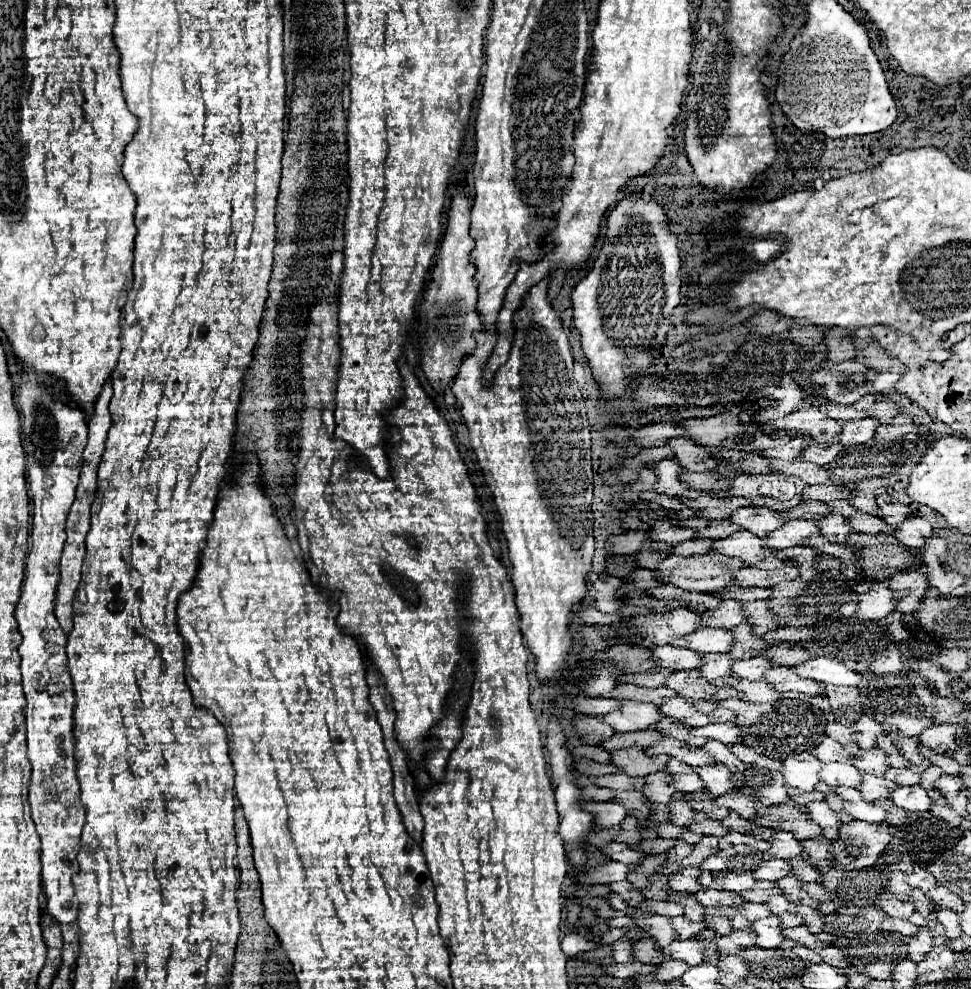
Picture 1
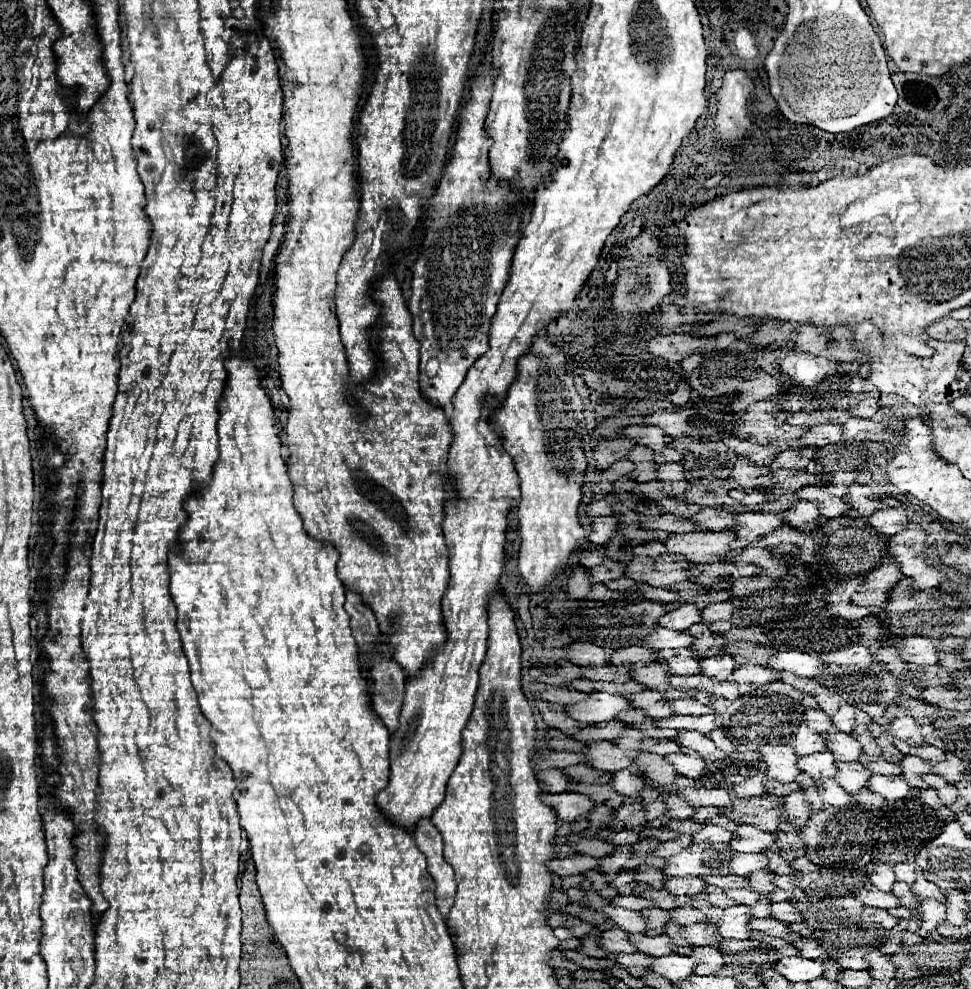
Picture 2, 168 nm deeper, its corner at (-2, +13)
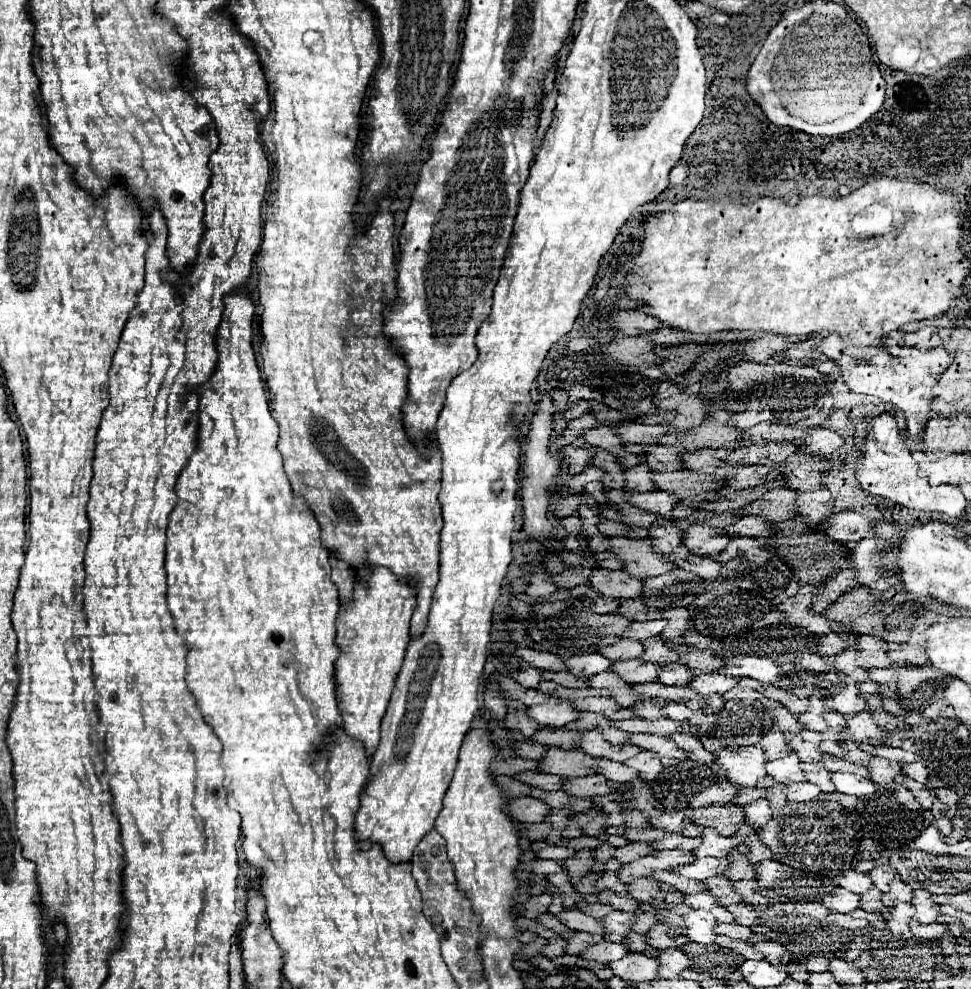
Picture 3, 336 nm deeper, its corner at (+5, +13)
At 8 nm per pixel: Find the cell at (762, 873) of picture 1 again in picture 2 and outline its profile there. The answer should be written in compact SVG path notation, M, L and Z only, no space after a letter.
M763 852L759 854L735 854L731 858L731 874L747 876L755 870L761 870L767 866L767 856Z

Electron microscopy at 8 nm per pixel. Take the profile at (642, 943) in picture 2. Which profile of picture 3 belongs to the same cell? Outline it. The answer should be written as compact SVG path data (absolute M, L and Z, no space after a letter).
M600 940L598 944L590 946L588 950L582 952L582 958L586 960L596 960L596 962L614 962L630 954L626 944L620 942L610 942L610 940Z

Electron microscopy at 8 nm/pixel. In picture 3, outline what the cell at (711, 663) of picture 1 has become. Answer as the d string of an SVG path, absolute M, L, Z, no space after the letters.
M634 658L634 660L624 660L624 662L614 662L610 670L620 674L628 684L640 684L640 682L654 682L658 678L660 666L654 662Z

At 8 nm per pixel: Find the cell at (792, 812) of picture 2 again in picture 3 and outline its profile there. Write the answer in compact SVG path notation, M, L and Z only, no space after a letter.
M756 800L748 806L744 806L744 816L746 816L746 824L754 826L754 828L762 828L772 820L772 810L774 806L768 800Z

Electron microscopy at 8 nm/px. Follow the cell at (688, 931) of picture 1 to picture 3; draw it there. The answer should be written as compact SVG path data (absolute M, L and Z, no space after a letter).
M614 910L610 912L608 916L604 916L604 926L610 934L616 934L616 936L628 936L632 932L632 926L636 922L636 914L632 912L620 912L620 910Z

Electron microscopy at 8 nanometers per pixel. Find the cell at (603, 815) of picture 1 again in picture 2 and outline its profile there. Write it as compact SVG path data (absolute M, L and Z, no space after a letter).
M543 794L543 802L555 810L559 820L573 822L575 818L585 818L593 808L593 802L583 794Z

